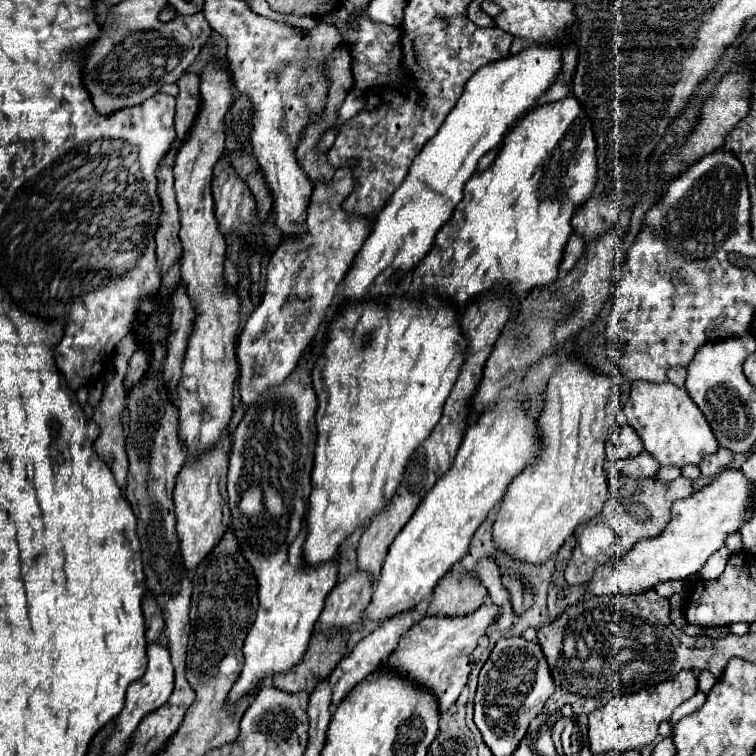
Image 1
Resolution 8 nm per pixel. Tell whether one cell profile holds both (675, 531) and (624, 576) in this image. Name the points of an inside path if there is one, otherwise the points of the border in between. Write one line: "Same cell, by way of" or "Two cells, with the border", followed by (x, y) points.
Same cell, by way of (675, 539), (633, 577)

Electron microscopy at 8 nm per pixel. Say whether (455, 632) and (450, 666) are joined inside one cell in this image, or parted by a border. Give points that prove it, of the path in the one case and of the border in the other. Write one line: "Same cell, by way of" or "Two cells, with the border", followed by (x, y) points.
Same cell, by way of (453, 649)

